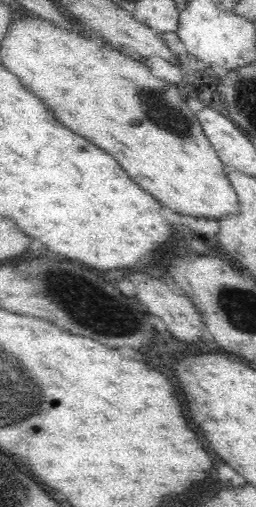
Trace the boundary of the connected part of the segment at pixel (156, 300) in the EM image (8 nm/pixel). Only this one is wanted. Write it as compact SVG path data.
M130 273L130 283L134 285L135 300L142 305L147 314L156 315L164 321L166 329L184 343L192 343L202 340L202 333L207 330L203 317L193 307L191 300L179 290L174 288L168 281L150 277L146 273Z

